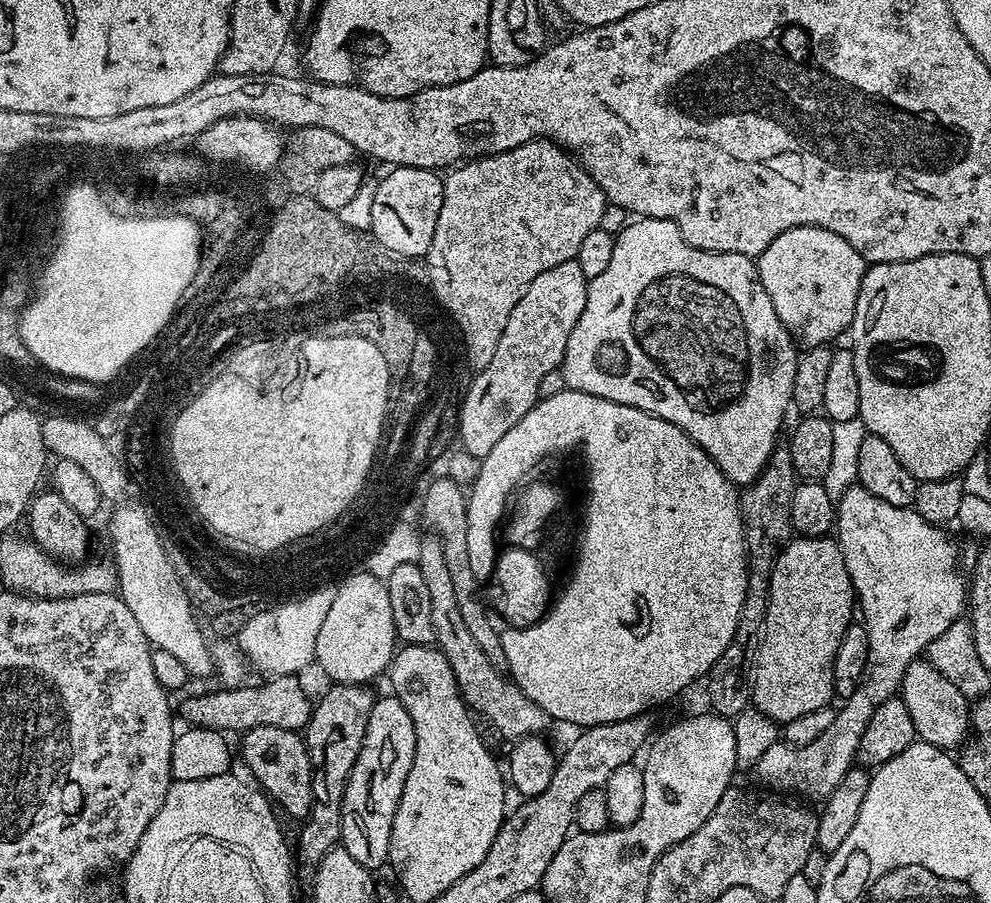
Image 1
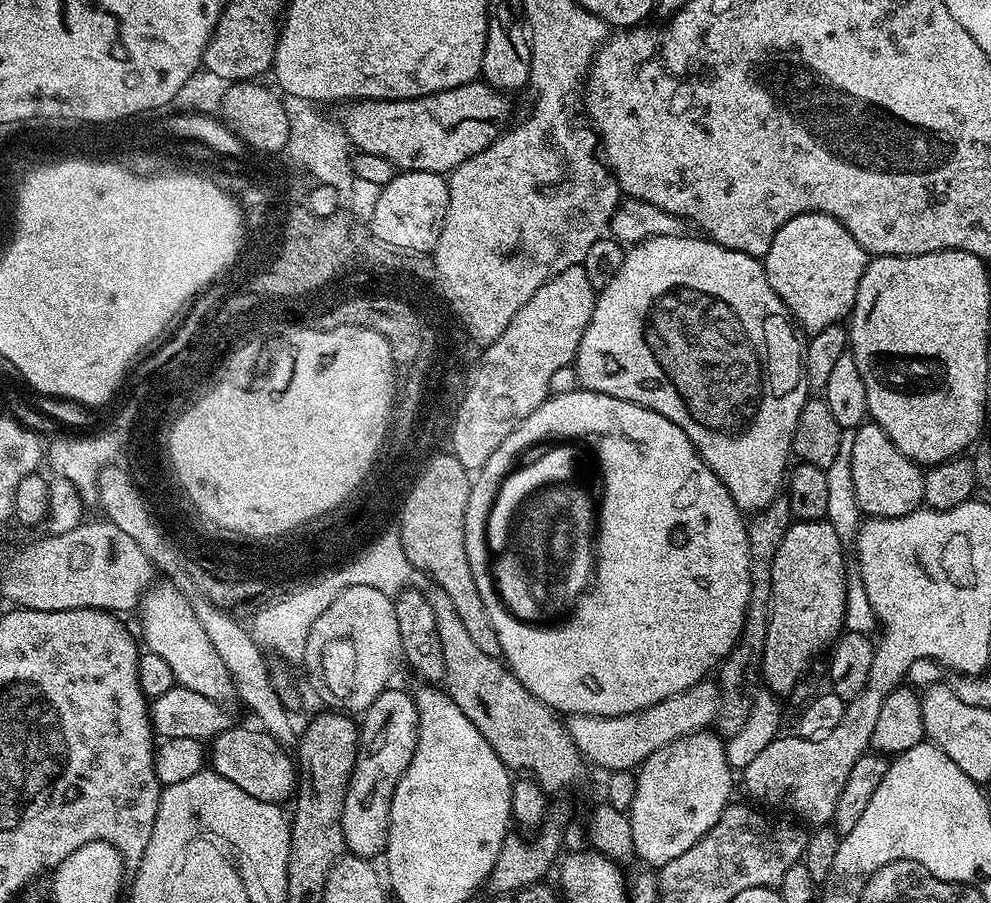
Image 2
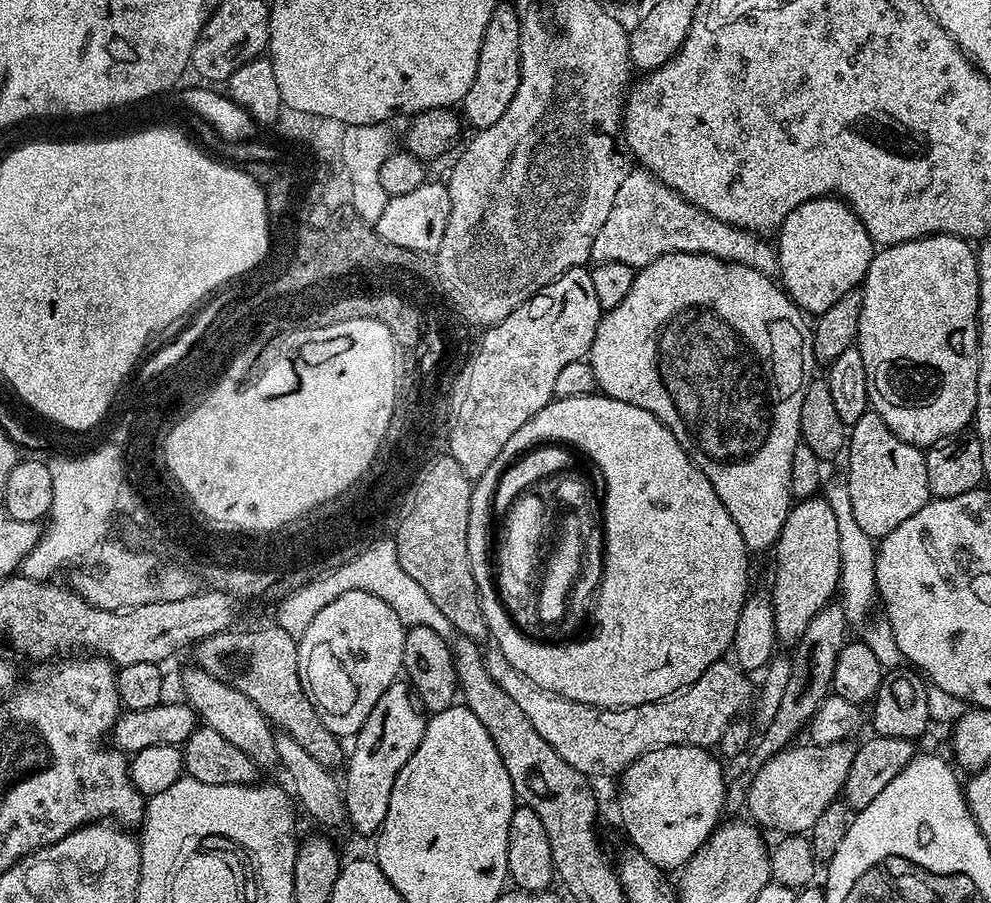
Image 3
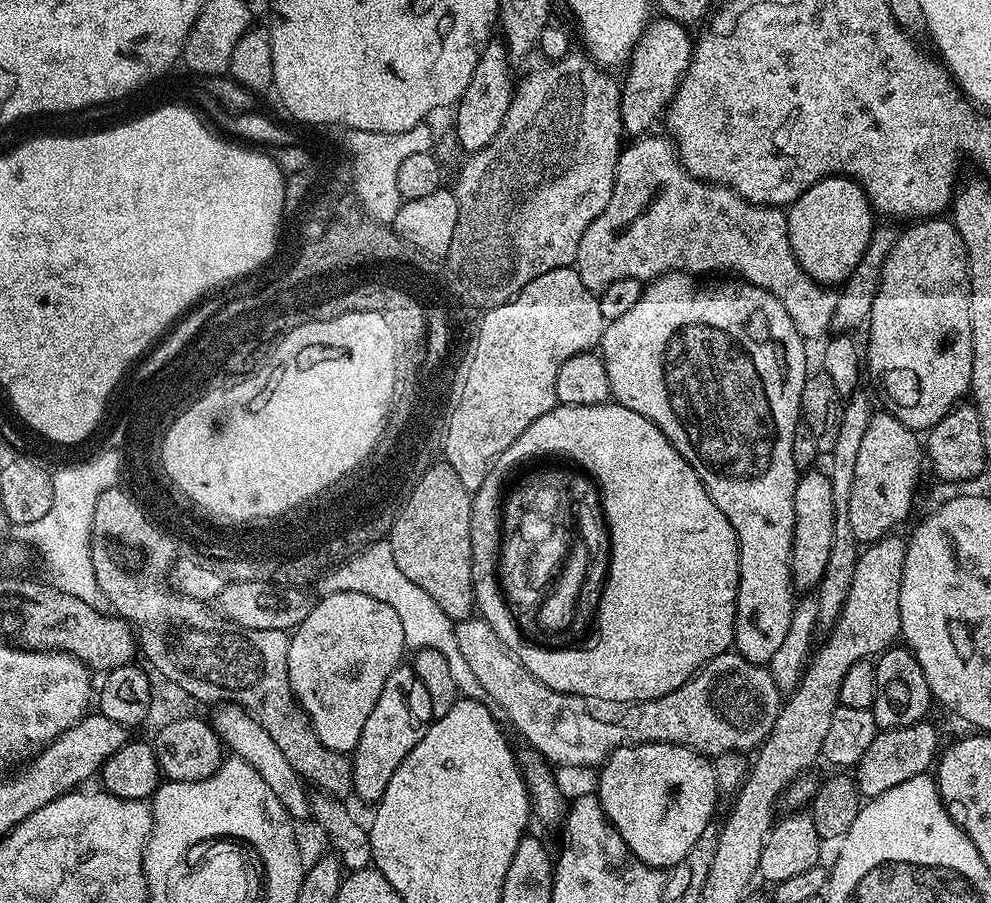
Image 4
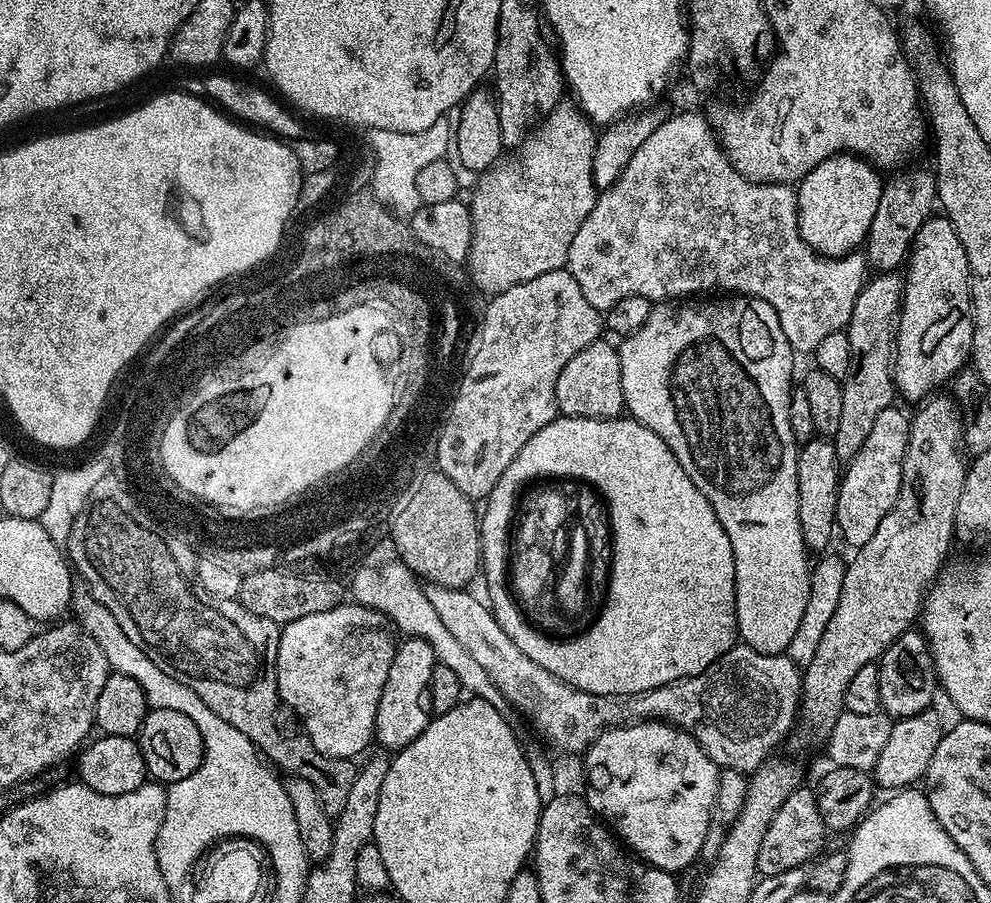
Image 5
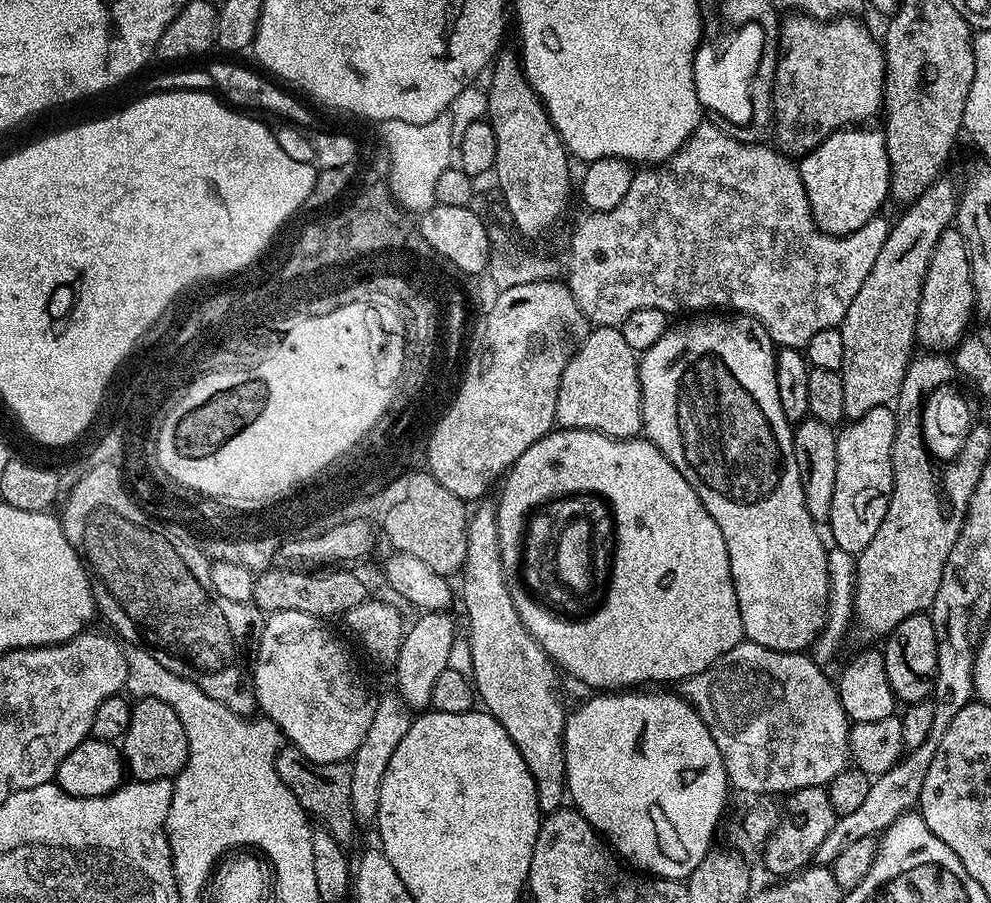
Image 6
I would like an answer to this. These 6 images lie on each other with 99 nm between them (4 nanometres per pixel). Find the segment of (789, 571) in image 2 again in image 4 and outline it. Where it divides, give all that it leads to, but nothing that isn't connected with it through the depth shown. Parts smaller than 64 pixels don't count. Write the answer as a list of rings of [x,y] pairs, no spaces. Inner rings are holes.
[[[809,470],[797,479],[794,490],[794,538],[792,539],[792,583],[797,589],[817,587],[829,561],[834,535],[834,494],[827,471]]]

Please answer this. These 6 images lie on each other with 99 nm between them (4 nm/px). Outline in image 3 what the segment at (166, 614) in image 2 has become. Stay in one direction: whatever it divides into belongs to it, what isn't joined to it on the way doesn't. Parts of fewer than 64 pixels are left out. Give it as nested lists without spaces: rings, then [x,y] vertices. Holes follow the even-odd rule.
[[[198,666],[191,667],[182,676],[183,699],[192,705],[197,717],[207,727],[218,730],[218,734],[222,734],[226,742],[238,746],[238,750],[242,750],[255,762],[257,769],[275,769],[280,762],[276,749],[277,733],[262,710],[258,710],[258,706],[254,706],[254,702],[250,702],[250,698],[246,698],[242,690],[234,690],[234,686],[222,682]]]

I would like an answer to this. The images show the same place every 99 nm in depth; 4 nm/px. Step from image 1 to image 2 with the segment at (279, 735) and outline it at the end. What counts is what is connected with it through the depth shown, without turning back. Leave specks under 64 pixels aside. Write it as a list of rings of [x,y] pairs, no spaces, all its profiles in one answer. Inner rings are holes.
[[[233,726],[226,729],[222,734],[218,734],[210,744],[210,768],[211,771],[218,773],[222,778],[226,778],[226,782],[234,782],[234,786],[246,790],[246,794],[250,794],[250,798],[258,798],[262,802],[270,802],[271,804],[283,805],[284,800],[291,801],[296,788],[296,772],[298,776],[298,764],[287,747],[279,744],[269,732],[252,728],[239,728]]]

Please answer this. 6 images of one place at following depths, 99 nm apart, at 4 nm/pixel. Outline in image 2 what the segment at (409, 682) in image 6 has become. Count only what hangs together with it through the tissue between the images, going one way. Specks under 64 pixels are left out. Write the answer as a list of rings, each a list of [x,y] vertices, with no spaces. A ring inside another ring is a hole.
[[[397,686],[385,688],[372,705],[362,714],[360,749],[352,771],[352,781],[346,794],[342,830],[344,847],[351,855],[376,858],[388,847],[388,823],[394,790],[410,766],[410,758],[416,749],[418,734],[418,710],[415,699]]]

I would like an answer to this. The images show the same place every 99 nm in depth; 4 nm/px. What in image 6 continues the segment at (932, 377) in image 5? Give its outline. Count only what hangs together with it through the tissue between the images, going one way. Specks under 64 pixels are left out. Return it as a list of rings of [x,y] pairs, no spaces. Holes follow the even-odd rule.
[[[953,226],[938,238],[926,278],[922,286],[922,298],[916,319],[916,344],[924,350],[952,350],[965,339],[964,327],[968,315],[974,309],[972,287],[972,264],[968,260],[968,246],[964,243],[960,229]]]

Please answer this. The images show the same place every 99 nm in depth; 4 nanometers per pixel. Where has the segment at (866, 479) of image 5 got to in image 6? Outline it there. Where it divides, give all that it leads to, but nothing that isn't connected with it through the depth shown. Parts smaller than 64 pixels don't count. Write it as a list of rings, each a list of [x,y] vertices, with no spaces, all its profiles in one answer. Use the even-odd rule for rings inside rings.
[[[885,406],[870,410],[859,420],[845,423],[836,432],[838,470],[834,473],[834,498],[826,521],[835,547],[859,554],[863,548],[870,546],[870,538],[874,538],[878,526],[882,526],[894,482],[892,451],[895,429],[896,413]]]

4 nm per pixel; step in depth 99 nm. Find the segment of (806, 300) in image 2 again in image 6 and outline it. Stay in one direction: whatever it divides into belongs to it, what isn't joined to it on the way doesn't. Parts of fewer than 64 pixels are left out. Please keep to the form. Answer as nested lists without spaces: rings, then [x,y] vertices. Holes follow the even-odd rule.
[[[868,126],[842,128],[839,132],[827,136],[801,160],[804,161],[799,161],[798,167],[812,211],[812,220],[827,236],[848,236],[851,232],[857,232],[862,226],[866,226],[866,222],[878,215],[884,200],[889,199],[888,183],[892,167],[888,165],[883,131],[871,132]]]

